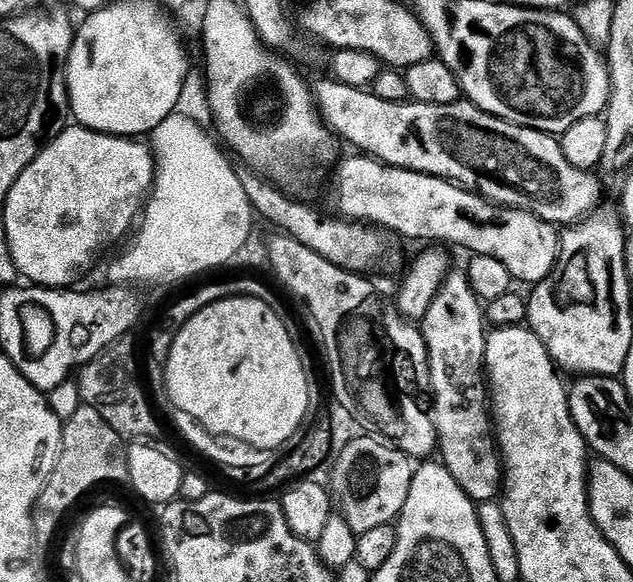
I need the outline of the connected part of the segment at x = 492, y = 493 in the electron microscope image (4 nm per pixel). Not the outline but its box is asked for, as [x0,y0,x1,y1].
[419,274,503,504]

